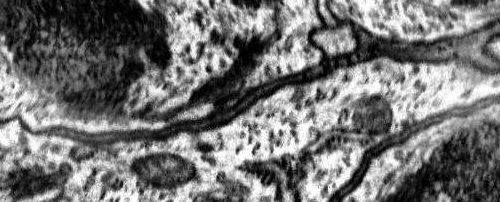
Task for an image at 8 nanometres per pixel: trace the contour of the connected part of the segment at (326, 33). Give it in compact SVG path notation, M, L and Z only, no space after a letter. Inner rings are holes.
M348 20L346 22L338 22L334 28L322 26L322 28L314 30L312 32L312 40L314 40L314 44L320 44L320 48L326 54L326 58L352 54L356 50L356 46L358 46L354 24L348 22Z

